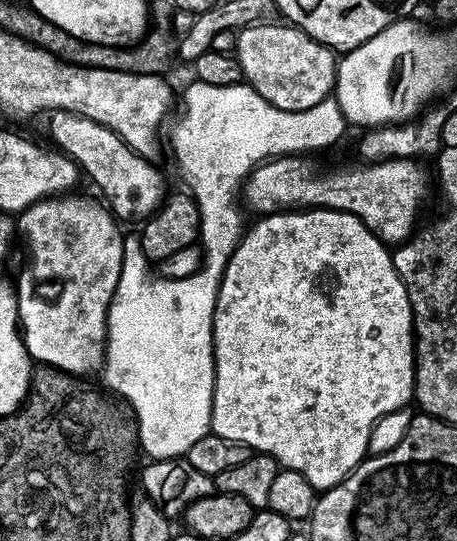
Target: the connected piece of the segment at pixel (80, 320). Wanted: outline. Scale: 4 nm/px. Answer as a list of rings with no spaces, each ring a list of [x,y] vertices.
[[[54,196],[49,200],[36,202],[17,215],[16,230],[22,234],[22,242],[26,245],[26,267],[22,270],[18,282],[16,278],[16,293],[18,296],[18,325],[22,336],[22,342],[26,351],[30,353],[35,363],[52,370],[62,370],[65,374],[75,376],[87,376],[93,372],[101,371],[102,359],[106,356],[106,317],[112,296],[116,292],[116,284],[120,280],[120,268],[122,267],[122,240],[123,231],[118,231],[119,223],[113,214],[101,201],[98,202],[77,202],[74,196]]]

